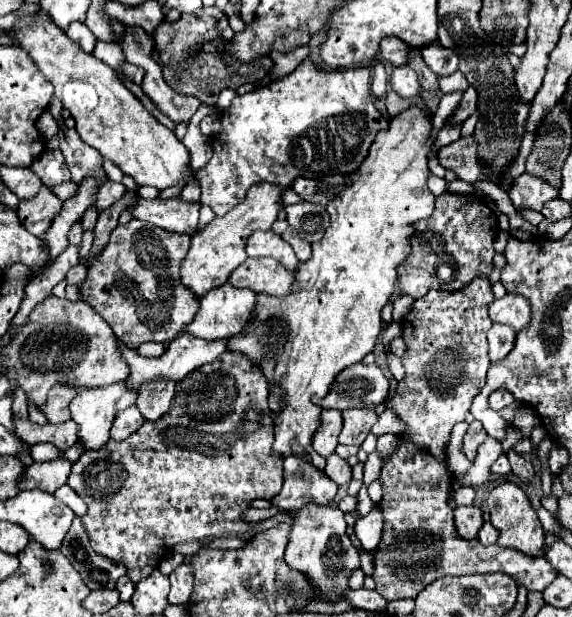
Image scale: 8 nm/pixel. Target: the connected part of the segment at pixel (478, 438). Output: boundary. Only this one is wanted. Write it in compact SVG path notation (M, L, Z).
M473 421L467 429L467 433L463 437L463 445L461 445L461 451L465 453L465 457L469 461L473 461L473 457L477 455L477 447L481 445L481 441L485 441L485 437L487 437L487 431L483 429L481 421Z

